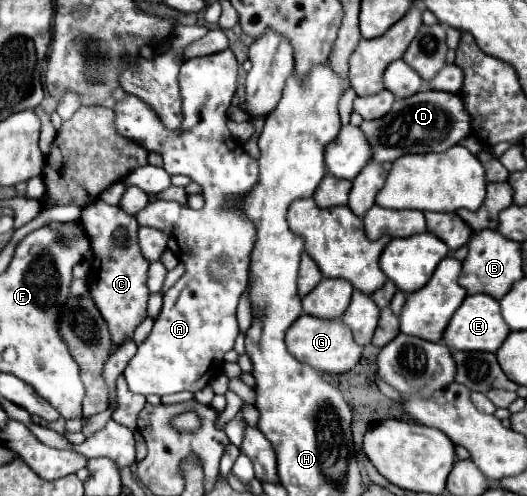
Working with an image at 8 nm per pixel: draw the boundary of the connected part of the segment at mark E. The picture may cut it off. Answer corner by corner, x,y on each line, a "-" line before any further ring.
470,294
464,298
462,306
456,310
454,318
450,320
450,324
444,332
444,344
450,350
496,352
508,334
510,334
510,326
504,322
504,318
500,314
498,300
488,294

